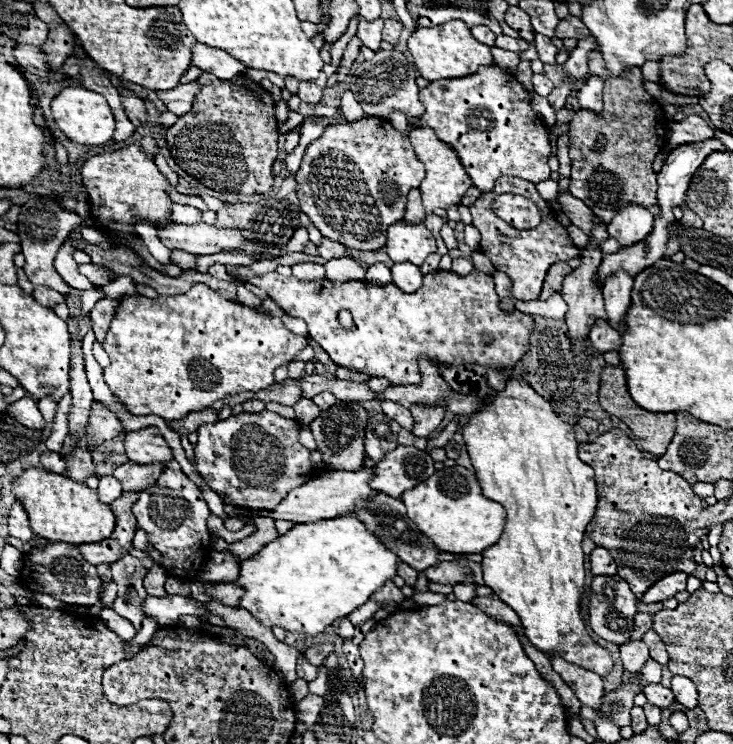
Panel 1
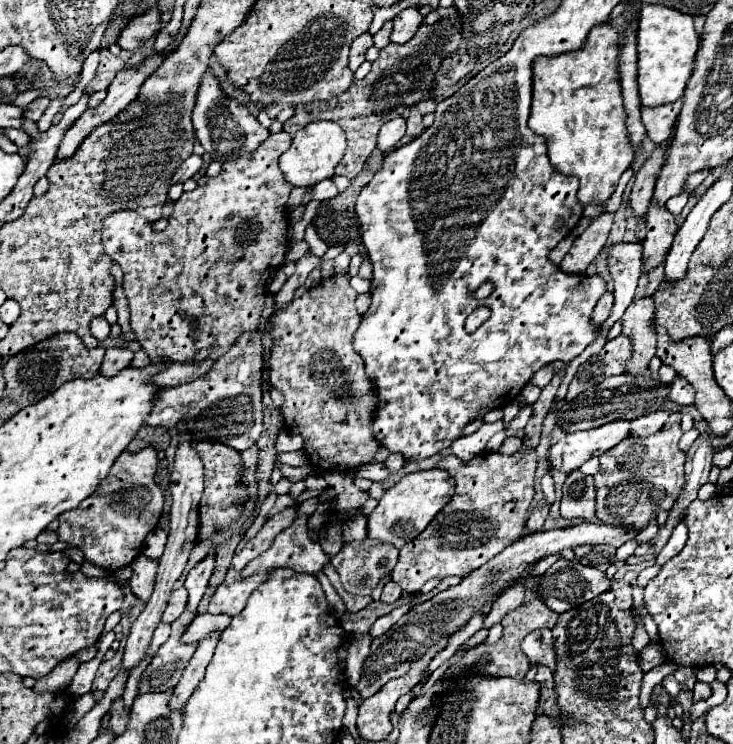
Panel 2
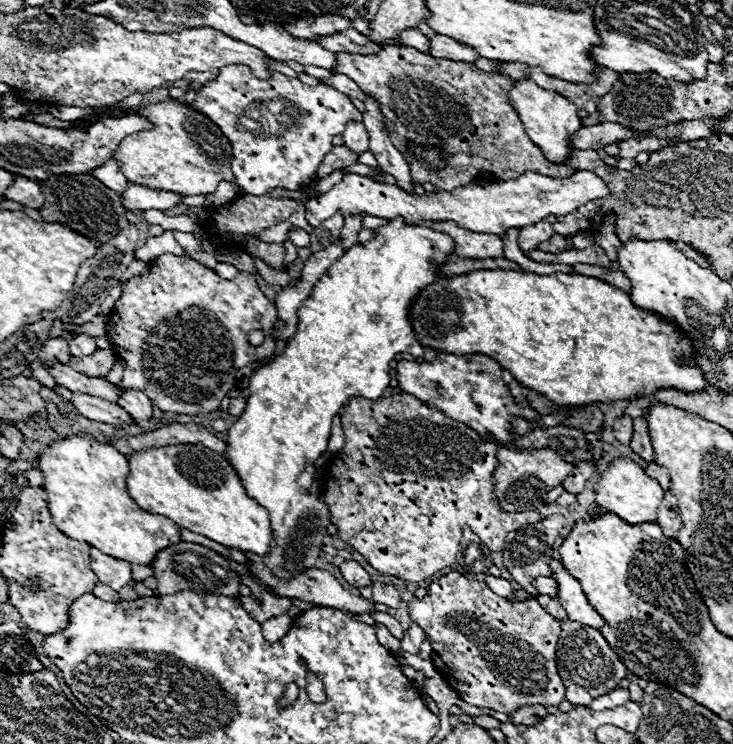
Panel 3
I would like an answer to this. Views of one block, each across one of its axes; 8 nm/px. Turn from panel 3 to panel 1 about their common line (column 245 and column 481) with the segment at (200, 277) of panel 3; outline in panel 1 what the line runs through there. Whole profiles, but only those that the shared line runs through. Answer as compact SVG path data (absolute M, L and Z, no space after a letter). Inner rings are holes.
M226 264L226 270L256 284L286 314L304 318L310 338L330 354L334 364L374 378L386 378L394 386L418 384L422 380L418 370L420 356L434 364L478 364L486 370L500 372L514 368L530 350L534 318L518 310L500 310L500 296L494 290L494 278L478 270L468 276L442 270L430 272L424 276L422 288L412 294L402 292L392 282L384 286L370 282L348 282L336 286L328 280L306 282L278 272L256 276L250 268L234 264ZM344 308L354 316L352 330L344 330L338 324L338 312ZM484 334L490 336L488 344L484 342Z

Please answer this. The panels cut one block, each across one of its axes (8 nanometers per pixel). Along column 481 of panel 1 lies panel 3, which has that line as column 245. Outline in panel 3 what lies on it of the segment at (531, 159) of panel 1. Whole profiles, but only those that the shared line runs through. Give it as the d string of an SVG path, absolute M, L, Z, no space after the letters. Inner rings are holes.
M226 66L214 80L208 80L200 90L194 102L190 102L194 110L212 118L216 126L226 134L232 144L232 172L236 176L236 184L254 196L268 194L270 188L282 186L286 190L300 190L306 182L316 174L324 154L330 152L330 140L336 134L342 134L348 120L360 120L360 110L352 104L346 94L332 90L332 86L308 86L298 78L288 78L284 74L274 74L272 80L258 80L246 66Z

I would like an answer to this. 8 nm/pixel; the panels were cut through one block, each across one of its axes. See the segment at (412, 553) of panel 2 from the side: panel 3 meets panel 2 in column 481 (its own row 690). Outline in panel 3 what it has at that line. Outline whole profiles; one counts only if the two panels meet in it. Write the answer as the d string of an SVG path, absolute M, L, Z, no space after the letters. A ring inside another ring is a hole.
M454 570L434 580L428 586L424 598L410 600L408 612L412 622L424 626L426 638L430 640L434 652L452 670L442 674L452 686L452 690L456 690L466 704L512 714L520 706L558 706L566 698L566 686L556 668L556 646L562 634L562 626L538 604L536 598L512 604L506 598L494 594L486 582L468 580Z

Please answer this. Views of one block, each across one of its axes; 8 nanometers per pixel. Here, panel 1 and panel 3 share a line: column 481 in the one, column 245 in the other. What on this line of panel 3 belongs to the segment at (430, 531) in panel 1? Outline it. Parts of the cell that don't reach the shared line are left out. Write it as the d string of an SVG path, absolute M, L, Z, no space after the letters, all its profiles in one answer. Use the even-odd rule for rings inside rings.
M176 444L142 450L128 460L128 492L146 512L162 514L176 522L180 528L188 528L228 548L252 552L258 556L270 552L274 534L268 510L246 494L240 476L222 454L200 444Z

